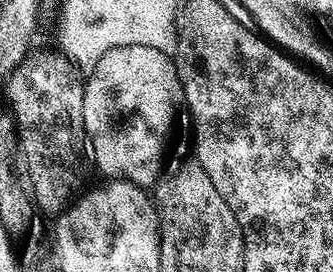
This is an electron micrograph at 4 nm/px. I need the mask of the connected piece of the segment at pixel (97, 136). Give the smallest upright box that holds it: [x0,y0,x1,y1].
[83,47,183,186]

